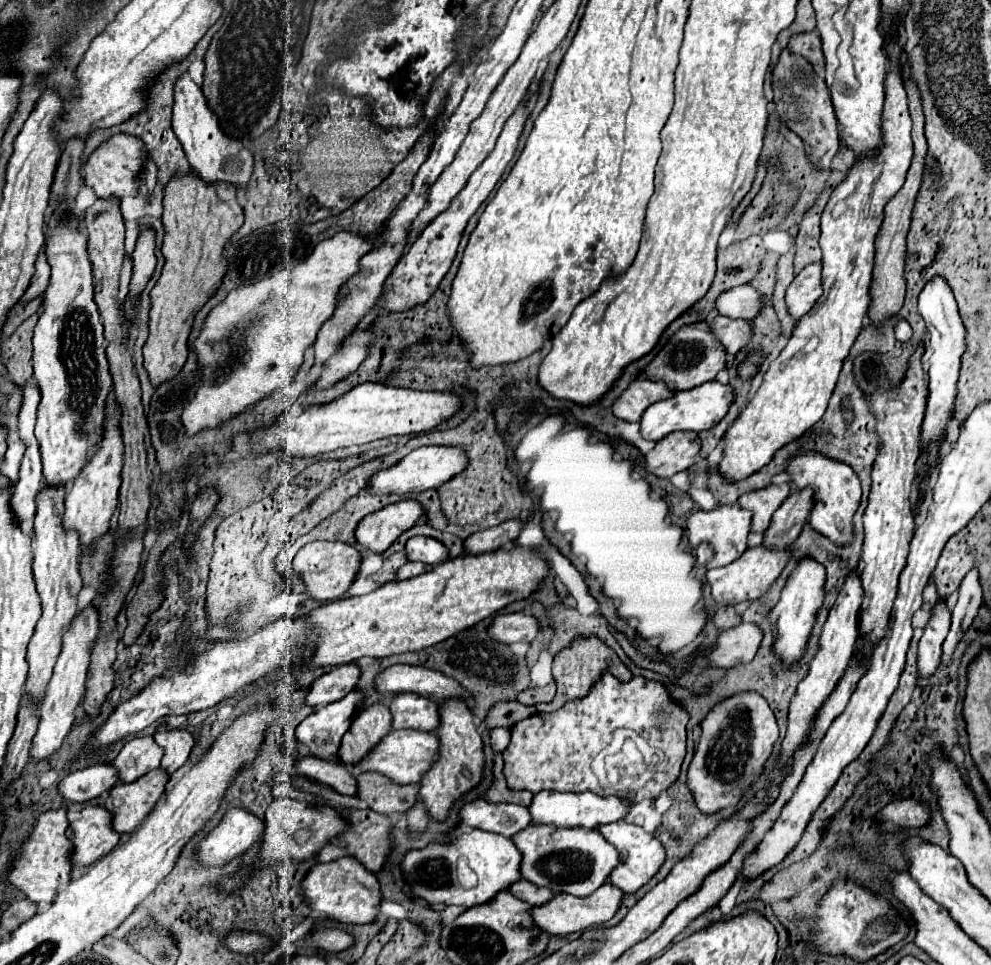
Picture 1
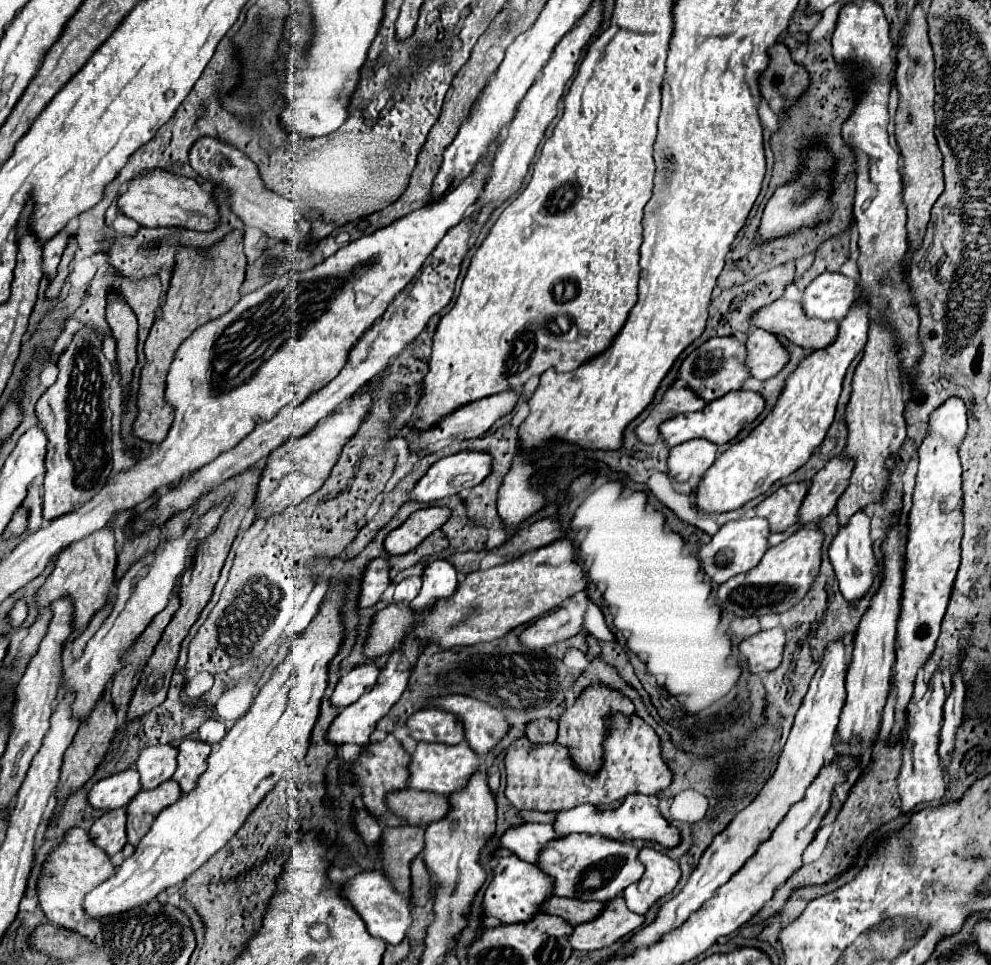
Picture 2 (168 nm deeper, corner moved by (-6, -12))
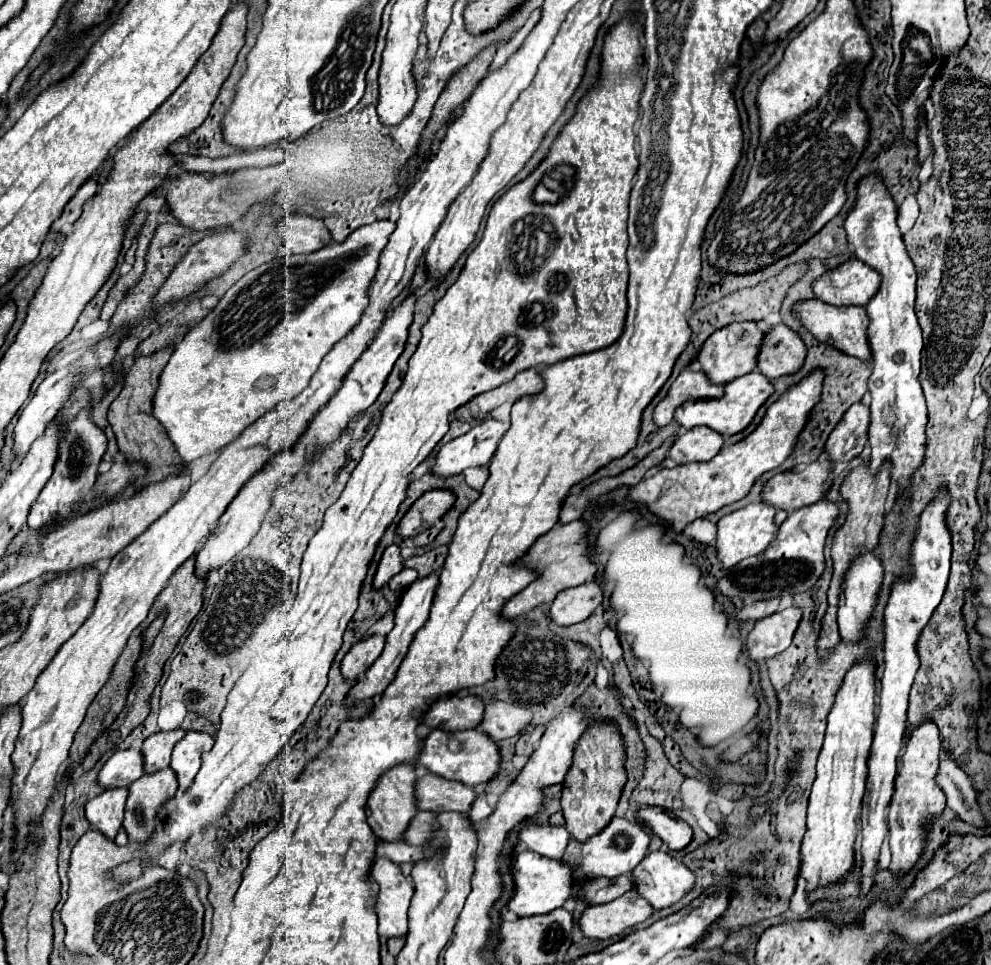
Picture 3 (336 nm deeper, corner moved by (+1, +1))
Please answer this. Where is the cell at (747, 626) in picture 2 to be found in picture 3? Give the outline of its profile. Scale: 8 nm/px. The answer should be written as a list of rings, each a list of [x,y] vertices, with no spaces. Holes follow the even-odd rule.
[[[772,598],[772,600],[760,600],[752,606],[744,606],[742,612],[738,614],[740,620],[760,620],[760,618],[766,618],[770,614],[774,614],[778,610],[778,604],[780,600],[778,598]]]

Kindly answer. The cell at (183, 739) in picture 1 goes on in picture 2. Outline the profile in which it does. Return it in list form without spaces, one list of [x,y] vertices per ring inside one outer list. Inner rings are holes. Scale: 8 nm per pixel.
[[[183,739],[177,749],[179,749],[179,757],[177,757],[179,767],[173,775],[173,779],[179,783],[179,787],[183,783],[181,791],[187,793],[195,787],[197,777],[205,771],[207,757],[211,753],[211,745],[197,741],[197,739]]]

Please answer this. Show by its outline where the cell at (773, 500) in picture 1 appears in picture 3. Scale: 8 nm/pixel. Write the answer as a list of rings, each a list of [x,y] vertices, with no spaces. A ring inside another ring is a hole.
[[[822,456],[812,464],[796,464],[792,470],[772,476],[762,490],[762,498],[774,508],[792,512],[800,506],[810,506],[822,500],[830,478],[832,464]]]

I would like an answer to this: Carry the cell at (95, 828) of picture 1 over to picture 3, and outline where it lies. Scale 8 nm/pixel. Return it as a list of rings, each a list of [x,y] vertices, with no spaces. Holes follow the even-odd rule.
[[[128,788],[104,790],[100,796],[92,798],[86,804],[86,818],[88,818],[88,822],[96,830],[100,830],[106,838],[114,840],[116,832],[122,826],[126,798],[128,798]]]

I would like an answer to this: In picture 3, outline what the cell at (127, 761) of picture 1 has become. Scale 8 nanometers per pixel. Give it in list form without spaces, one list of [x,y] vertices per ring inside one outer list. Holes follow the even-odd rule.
[[[172,730],[172,732],[156,732],[142,744],[144,754],[144,770],[148,774],[164,770],[170,766],[170,754],[174,744],[184,736],[184,730]]]

